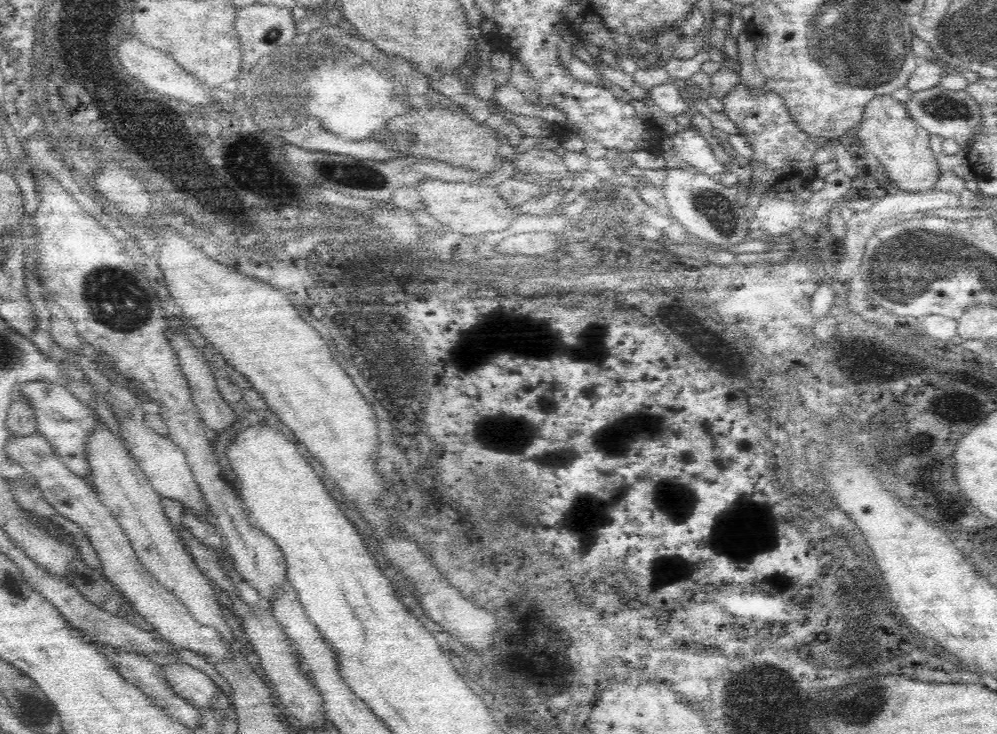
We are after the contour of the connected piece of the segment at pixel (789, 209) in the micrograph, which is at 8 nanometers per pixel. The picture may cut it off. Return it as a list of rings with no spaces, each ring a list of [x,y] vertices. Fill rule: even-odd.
[[[766,198],[756,208],[756,220],[762,232],[769,236],[782,236],[798,228],[802,216],[796,202],[782,198]]]

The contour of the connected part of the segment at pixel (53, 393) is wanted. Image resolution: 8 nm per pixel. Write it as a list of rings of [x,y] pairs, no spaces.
[[[48,381],[27,382],[18,388],[17,393],[34,411],[38,434],[50,443],[54,455],[58,455],[62,465],[80,479],[91,482],[88,478],[93,475],[93,472],[87,456],[87,442],[93,432],[104,426],[95,411],[95,404],[86,404],[70,393],[66,386]]]

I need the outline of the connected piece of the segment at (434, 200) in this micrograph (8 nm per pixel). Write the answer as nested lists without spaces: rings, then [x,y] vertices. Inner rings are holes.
[[[425,178],[414,187],[435,224],[458,228],[462,234],[484,234],[486,231],[500,232],[510,226],[516,213],[498,193],[495,187],[484,187],[467,182],[446,182],[438,178]]]

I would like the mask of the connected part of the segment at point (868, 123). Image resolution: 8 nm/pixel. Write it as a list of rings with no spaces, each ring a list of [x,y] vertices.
[[[891,95],[873,98],[864,106],[861,122],[854,134],[861,143],[865,158],[882,164],[886,179],[896,182],[900,190],[912,193],[932,191],[939,178],[936,156],[929,145],[930,135],[910,116],[907,103]]]

